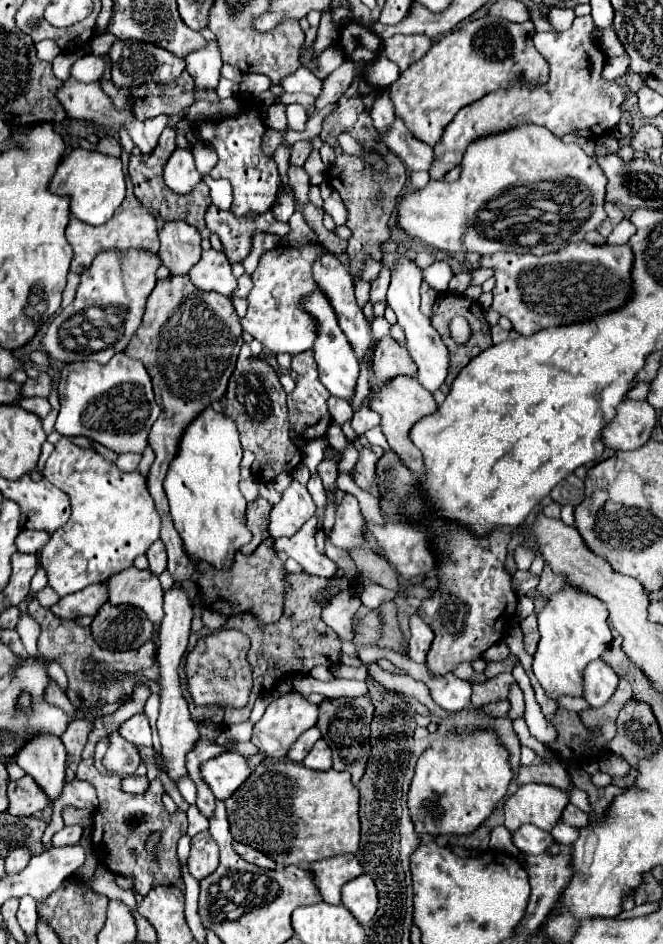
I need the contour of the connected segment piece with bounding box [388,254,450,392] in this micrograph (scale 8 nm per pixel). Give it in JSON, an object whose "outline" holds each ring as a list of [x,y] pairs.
{"outline":[[[398,254],[396,262],[394,262],[390,288],[388,288],[388,306],[392,306],[392,310],[396,312],[398,324],[402,326],[402,330],[406,334],[406,348],[418,366],[418,382],[426,390],[434,392],[444,384],[444,380],[448,376],[450,356],[448,356],[446,344],[442,342],[442,336],[430,324],[430,318],[426,318],[420,312],[420,284],[422,284],[422,270],[412,260],[408,260],[406,254]]]}

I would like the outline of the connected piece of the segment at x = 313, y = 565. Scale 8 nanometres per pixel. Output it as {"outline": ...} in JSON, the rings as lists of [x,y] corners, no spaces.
{"outline":[[[314,516],[292,538],[278,538],[278,540],[274,540],[274,548],[278,552],[282,550],[290,558],[294,558],[302,566],[302,570],[306,574],[330,578],[336,572],[336,564],[316,550],[316,542],[314,542],[316,524],[318,524],[318,518]]]}

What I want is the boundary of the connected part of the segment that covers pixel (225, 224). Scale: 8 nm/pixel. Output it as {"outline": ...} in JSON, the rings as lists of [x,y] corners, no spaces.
{"outline":[[[210,204],[206,210],[206,228],[220,236],[226,258],[234,262],[242,262],[252,250],[252,238],[258,232],[268,232],[276,236],[288,234],[288,224],[276,222],[272,212],[264,212],[258,218],[236,218],[232,212],[222,212]]]}

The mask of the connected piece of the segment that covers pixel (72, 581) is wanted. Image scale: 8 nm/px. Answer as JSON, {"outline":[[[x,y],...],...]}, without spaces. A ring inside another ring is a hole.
{"outline":[[[62,438],[54,452],[50,454],[44,478],[68,494],[72,516],[70,520],[56,532],[50,534],[50,540],[46,548],[42,548],[42,566],[48,572],[48,584],[58,592],[58,596],[74,594],[90,584],[100,584],[112,574],[120,572],[122,568],[130,568],[134,558],[144,554],[152,542],[160,536],[160,518],[154,508],[154,500],[150,498],[150,492],[146,488],[146,480],[140,476],[140,472],[120,472],[116,464],[106,462],[98,452],[84,450],[80,446],[74,446],[68,438]]]}

